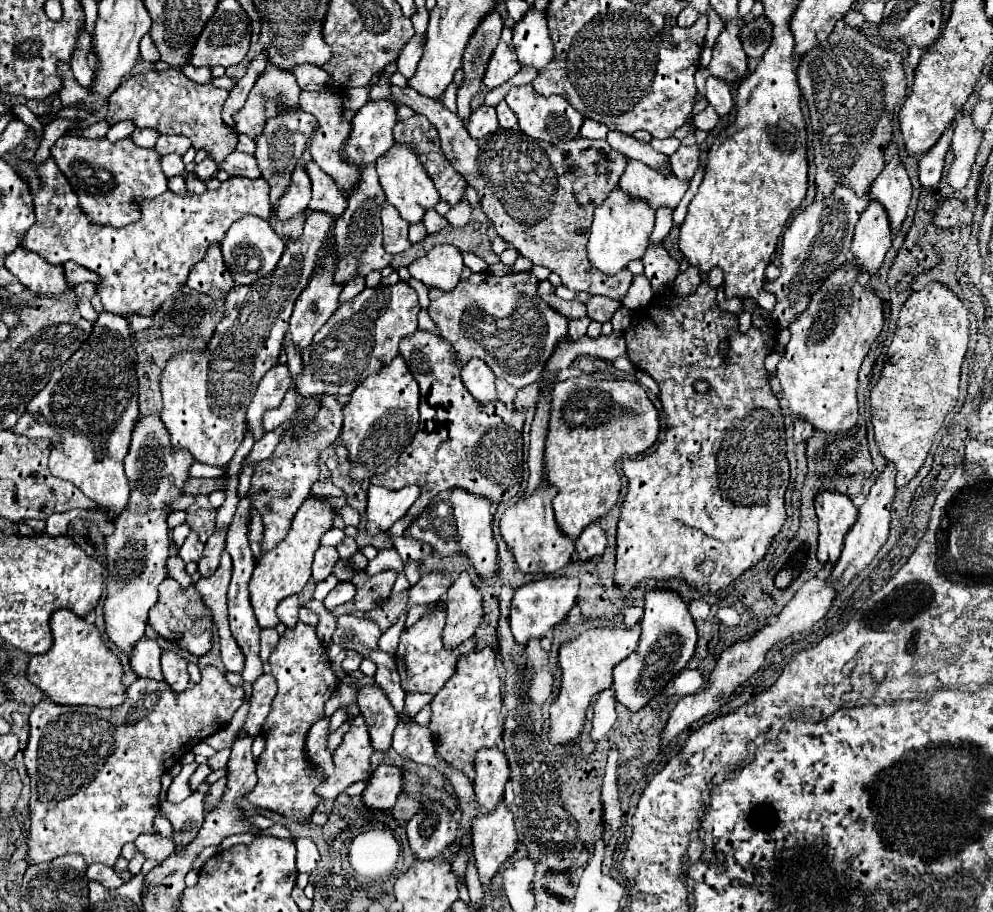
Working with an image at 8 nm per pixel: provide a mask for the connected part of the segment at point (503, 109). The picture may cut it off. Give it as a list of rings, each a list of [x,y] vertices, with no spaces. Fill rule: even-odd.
[[[500,101],[496,105],[496,111],[498,111],[498,121],[500,121],[500,127],[506,127],[506,129],[514,129],[518,125],[518,119],[514,115],[514,111],[508,107],[506,101]]]

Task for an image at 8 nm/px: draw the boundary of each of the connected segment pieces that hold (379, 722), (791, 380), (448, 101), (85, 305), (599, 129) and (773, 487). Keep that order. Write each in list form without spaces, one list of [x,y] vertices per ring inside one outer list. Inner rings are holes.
[[[344,677],[342,683],[350,685],[358,691],[356,705],[366,719],[372,747],[378,751],[388,751],[390,743],[392,743],[394,727],[398,723],[398,715],[392,709],[392,703],[388,701],[386,693],[376,683],[364,685],[364,683],[356,681],[354,677]]]
[[[844,263],[820,285],[808,309],[788,325],[792,339],[776,373],[790,413],[804,417],[812,427],[828,433],[844,433],[856,425],[858,371],[884,325],[882,301],[870,287],[858,283],[860,273],[856,263],[850,267]]]
[[[450,83],[450,87],[444,91],[444,97],[440,97],[440,101],[446,109],[456,113],[456,85],[454,83]]]
[[[79,299],[78,300],[78,309],[82,317],[89,321],[95,321],[98,318],[98,312],[90,304],[90,299]]]
[[[584,119],[584,125],[580,129],[580,135],[586,137],[586,139],[606,139],[608,129],[602,123],[594,121],[594,119]]]
[[[706,281],[686,297],[668,291],[656,295],[650,307],[632,311],[632,325],[624,331],[628,343],[626,357],[636,369],[646,371],[658,383],[668,429],[654,453],[622,461],[624,475],[628,477],[628,493],[620,505],[614,575],[622,597],[644,579],[668,583],[674,577],[686,579],[700,593],[716,593],[752,567],[754,555],[764,555],[784,525],[784,493],[790,479],[784,451],[784,415],[764,369],[766,357],[776,347],[778,331],[776,321],[770,321],[764,329],[752,325],[748,333],[740,333],[736,315],[718,307],[716,289]],[[720,343],[728,343],[728,365],[720,357]],[[698,379],[710,383],[712,389],[708,395],[694,391],[694,381]]]

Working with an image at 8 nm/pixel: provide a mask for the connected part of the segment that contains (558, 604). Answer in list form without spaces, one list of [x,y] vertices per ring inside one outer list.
[[[544,577],[540,581],[526,583],[514,591],[510,607],[510,627],[514,639],[520,645],[526,645],[530,637],[544,637],[548,629],[562,623],[576,603],[578,595],[578,577]]]

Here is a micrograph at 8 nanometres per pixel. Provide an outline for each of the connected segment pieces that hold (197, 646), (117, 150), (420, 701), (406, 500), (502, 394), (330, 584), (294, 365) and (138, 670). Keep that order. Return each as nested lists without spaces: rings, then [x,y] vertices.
[[[164,579],[158,589],[158,601],[150,609],[148,621],[158,635],[176,641],[180,647],[188,649],[196,657],[202,657],[212,649],[212,615],[202,603],[202,597],[200,593],[196,593],[194,587],[182,589],[178,581]]]
[[[62,135],[50,149],[56,165],[60,167],[60,171],[66,175],[66,179],[70,181],[70,185],[76,189],[76,195],[80,199],[80,207],[84,213],[88,213],[88,217],[94,223],[100,225],[112,225],[112,227],[124,227],[128,223],[138,221],[140,211],[134,205],[136,199],[146,199],[146,197],[156,197],[160,193],[164,193],[168,189],[168,179],[160,169],[160,159],[162,155],[156,149],[144,149],[138,147],[130,137],[120,139],[116,143],[108,141],[106,137],[102,139],[88,139],[88,137],[78,137],[78,135]]]
[[[406,693],[406,703],[404,703],[404,713],[408,717],[414,717],[424,705],[432,701],[432,695],[418,695],[418,693]]]
[[[370,485],[368,507],[366,507],[366,529],[376,535],[388,531],[398,519],[402,519],[412,503],[420,497],[420,487],[408,485],[400,491],[390,491],[386,487]]]
[[[496,379],[496,389],[498,389],[498,399],[500,399],[502,403],[506,403],[506,405],[512,405],[512,401],[514,401],[514,397],[516,397],[516,387],[508,385],[508,383],[502,381],[502,379]]]
[[[331,574],[323,582],[319,582],[316,585],[313,598],[323,601],[330,591],[335,588],[338,582],[339,580]]]
[[[288,341],[286,343],[286,351],[288,351],[288,369],[292,373],[292,379],[296,379],[302,371],[302,359],[300,359],[300,351]]]
[[[146,635],[136,643],[136,649],[130,653],[130,667],[138,677],[150,677],[160,681],[160,655],[162,649],[154,639],[148,639]]]

